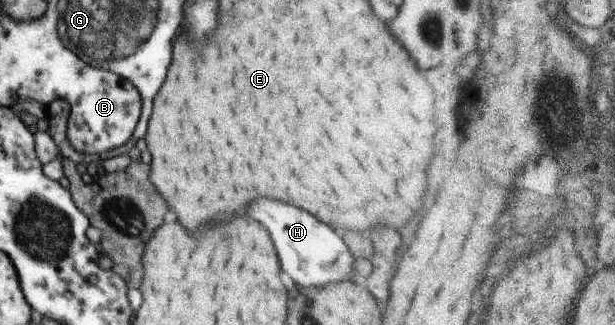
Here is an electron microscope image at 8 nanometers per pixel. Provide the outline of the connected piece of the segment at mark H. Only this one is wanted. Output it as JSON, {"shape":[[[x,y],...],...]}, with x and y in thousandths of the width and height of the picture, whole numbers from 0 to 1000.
{"shape":[[[439,609],[413,615],[403,634],[403,658],[436,702],[455,794],[455,818],[475,849],[485,880],[504,886],[577,855],[572,843],[576,791],[556,738],[553,711],[543,711],[537,686],[520,683],[514,665],[491,640],[481,640],[478,628]]]}

